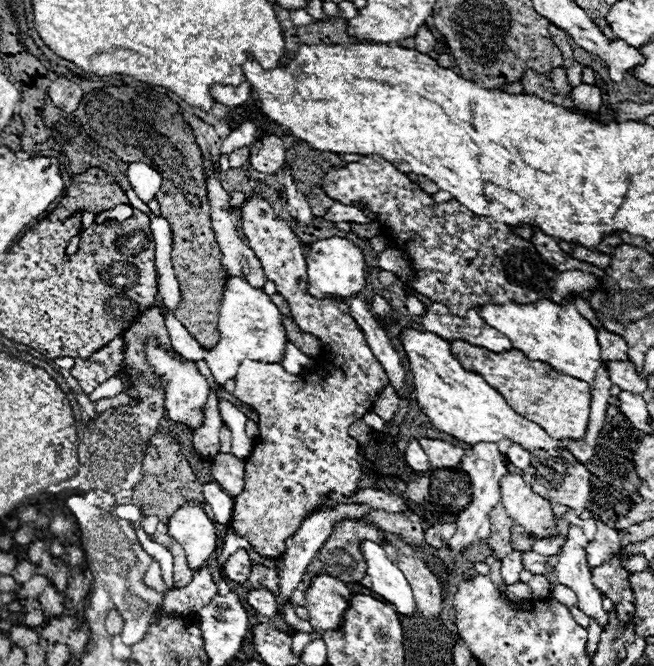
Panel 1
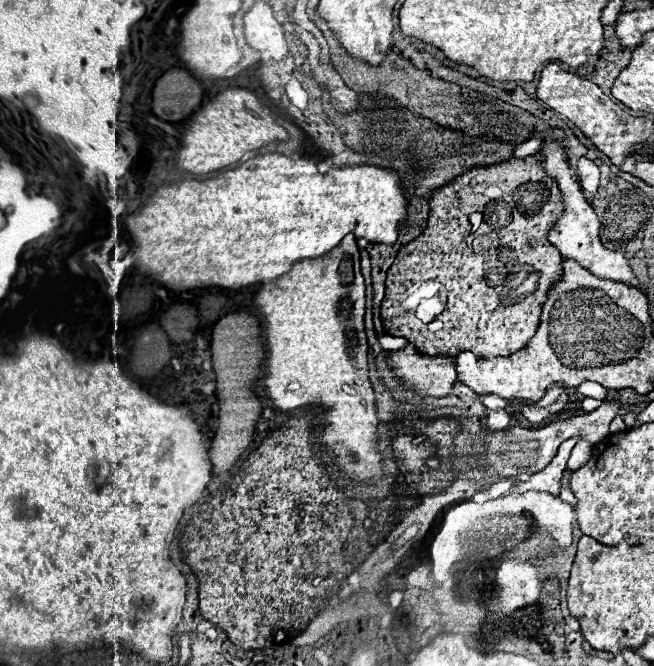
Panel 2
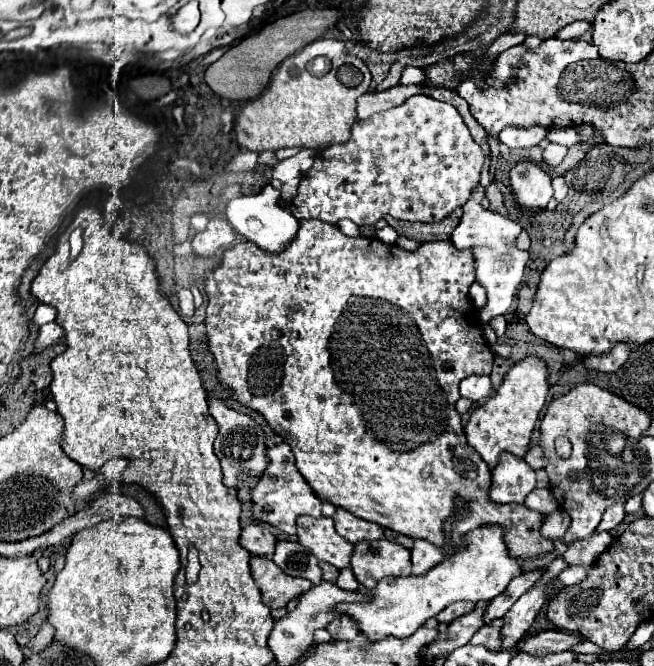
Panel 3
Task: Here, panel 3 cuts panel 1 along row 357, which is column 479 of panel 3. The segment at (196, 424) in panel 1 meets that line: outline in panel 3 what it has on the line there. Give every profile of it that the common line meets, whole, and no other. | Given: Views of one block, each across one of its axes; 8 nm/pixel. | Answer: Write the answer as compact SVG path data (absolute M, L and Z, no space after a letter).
M416 94L402 106L384 110L352 126L352 136L346 144L334 144L320 150L312 168L302 176L298 196L292 200L290 210L298 220L322 220L336 224L348 218L360 226L372 226L384 216L394 216L408 222L440 222L458 206L464 206L472 188L480 180L484 154L472 140L470 130L464 126L458 110L450 104Z

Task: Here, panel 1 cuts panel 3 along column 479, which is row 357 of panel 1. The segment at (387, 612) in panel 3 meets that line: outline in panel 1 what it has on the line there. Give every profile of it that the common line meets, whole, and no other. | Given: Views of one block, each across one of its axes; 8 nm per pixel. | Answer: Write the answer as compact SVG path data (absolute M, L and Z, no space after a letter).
M540 300L538 304L518 306L508 302L504 306L480 306L478 312L488 320L490 326L498 328L504 336L510 338L516 350L522 350L530 360L540 360L552 364L562 374L574 376L578 380L594 384L594 376L598 366L602 364L600 344L596 336L596 328L578 314L572 302L554 304L550 300Z

